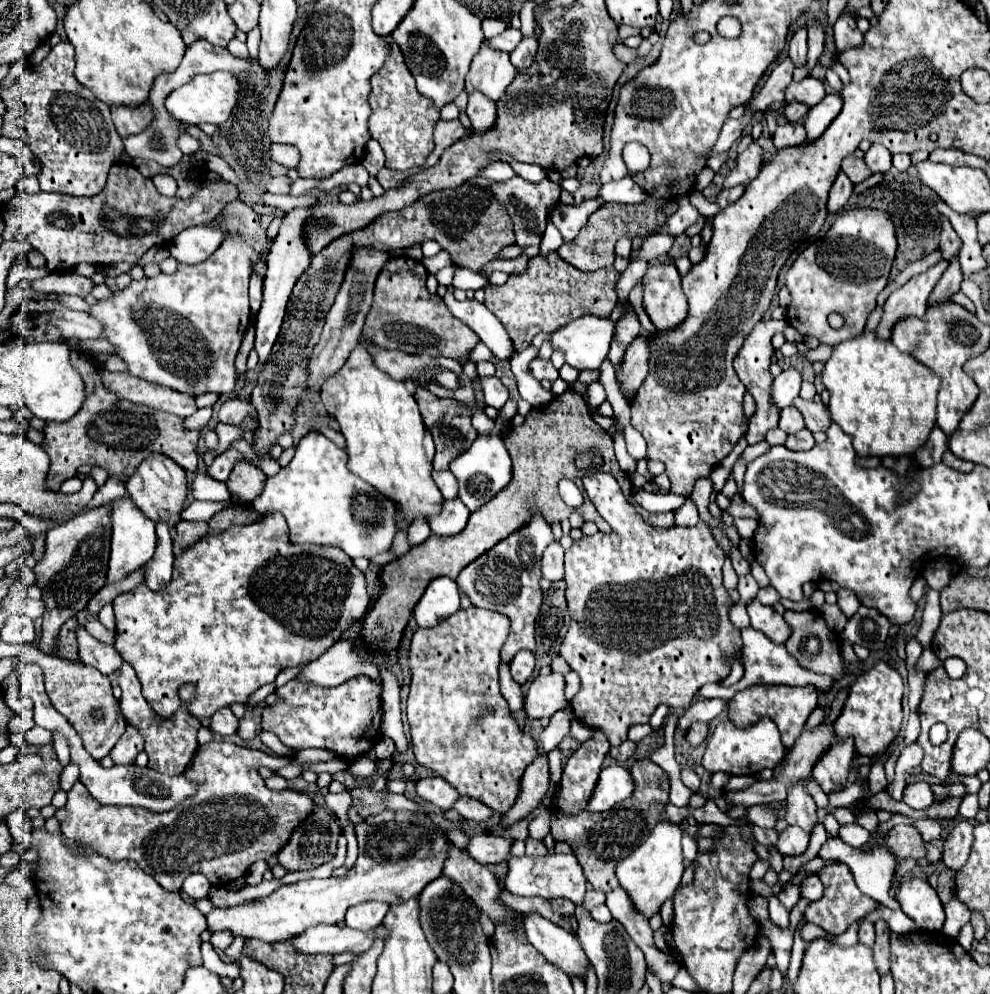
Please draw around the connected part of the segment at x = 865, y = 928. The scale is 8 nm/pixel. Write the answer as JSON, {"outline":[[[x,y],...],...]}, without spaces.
{"outline":[[[864,921],[858,929],[858,937],[860,937],[860,943],[872,947],[874,945],[874,923],[870,921]]]}

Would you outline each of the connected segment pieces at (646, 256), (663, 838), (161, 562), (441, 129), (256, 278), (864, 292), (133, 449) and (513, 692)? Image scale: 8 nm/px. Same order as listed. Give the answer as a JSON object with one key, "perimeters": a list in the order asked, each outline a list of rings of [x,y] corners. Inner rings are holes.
{"perimeters":[[[[650,235],[650,237],[646,237],[644,239],[644,243],[642,243],[642,247],[640,249],[636,249],[636,251],[632,251],[630,253],[630,257],[634,259],[634,261],[652,261],[652,259],[656,259],[656,257],[660,257],[660,255],[666,255],[668,251],[670,251],[670,247],[672,247],[672,235]]],[[[664,819],[652,829],[650,837],[616,867],[616,875],[620,879],[620,887],[624,887],[628,891],[628,895],[636,903],[636,909],[642,911],[646,917],[652,917],[654,913],[658,913],[660,905],[680,885],[682,873],[684,873],[684,865],[682,865],[684,857],[682,857],[680,839],[682,839],[680,825],[668,823]]],[[[158,523],[158,525],[156,525],[156,537],[158,537],[156,553],[154,553],[154,557],[144,565],[146,585],[148,585],[152,591],[158,591],[160,587],[166,587],[166,583],[172,579],[172,565],[174,565],[170,525],[168,525],[168,523]]],[[[456,119],[456,121],[438,121],[436,127],[434,127],[434,151],[432,155],[428,157],[428,163],[432,163],[436,157],[438,157],[438,143],[452,143],[456,141],[456,137],[462,137],[466,133],[464,125]]],[[[252,275],[250,279],[250,305],[252,305],[252,313],[256,313],[262,305],[262,275]]],[[[852,209],[842,215],[838,215],[836,223],[830,227],[830,231],[822,237],[810,243],[792,263],[792,267],[786,273],[786,289],[790,291],[790,305],[786,311],[786,323],[800,331],[804,337],[816,337],[820,343],[826,345],[838,345],[842,341],[848,341],[856,335],[860,335],[866,327],[866,319],[876,307],[878,293],[886,287],[892,259],[896,253],[896,235],[894,225],[888,219],[884,211],[876,209]],[[836,311],[842,313],[846,323],[842,329],[830,329],[828,315]]],[[[68,339],[66,343],[72,349],[72,367],[80,373],[84,381],[86,399],[74,417],[70,417],[68,421],[46,421],[42,429],[42,449],[50,457],[50,469],[46,479],[48,491],[58,491],[62,481],[74,477],[80,465],[98,465],[106,469],[108,475],[118,475],[122,481],[126,481],[136,471],[140,461],[146,459],[150,453],[170,455],[170,459],[174,459],[186,471],[198,470],[196,443],[200,431],[184,429],[184,419],[180,419],[178,415],[116,399],[110,391],[104,391],[104,385],[100,383],[100,369],[94,365],[92,357],[76,351],[76,339]]],[[[500,663],[500,687],[502,687],[502,695],[508,701],[508,707],[512,713],[522,709],[522,689],[520,685],[512,679],[510,675],[510,665],[508,663]]]]}

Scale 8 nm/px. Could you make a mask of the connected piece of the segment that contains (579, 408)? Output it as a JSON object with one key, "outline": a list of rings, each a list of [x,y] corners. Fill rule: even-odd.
{"outline":[[[568,389],[552,403],[548,403],[546,407],[534,407],[526,415],[520,427],[514,427],[508,431],[508,435],[504,435],[506,449],[512,457],[512,481],[500,493],[496,493],[484,507],[470,513],[468,525],[462,533],[452,535],[452,537],[430,535],[424,543],[416,545],[410,553],[402,555],[398,561],[380,567],[378,581],[382,583],[382,595],[368,609],[364,623],[362,623],[362,631],[360,631],[362,643],[370,651],[380,651],[380,653],[396,651],[402,641],[402,633],[408,625],[408,619],[412,617],[412,611],[416,603],[420,601],[420,597],[424,595],[428,583],[442,575],[456,579],[462,567],[470,565],[482,553],[492,549],[500,539],[520,529],[530,519],[534,507],[540,507],[548,523],[566,519],[568,507],[558,495],[558,481],[578,479],[580,473],[576,469],[576,453],[584,453],[596,447],[596,451],[604,459],[600,469],[606,473],[612,473],[612,477],[618,479],[622,493],[636,507],[636,511],[644,517],[644,521],[654,527],[674,527],[674,513],[648,513],[632,499],[630,475],[620,469],[616,455],[614,455],[612,439],[600,439],[600,427],[594,423],[584,399],[580,397],[582,395]],[[392,565],[404,565],[404,567],[392,567]]]}

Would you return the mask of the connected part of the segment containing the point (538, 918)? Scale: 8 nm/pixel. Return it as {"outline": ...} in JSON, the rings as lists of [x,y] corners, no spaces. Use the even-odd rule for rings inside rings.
{"outline":[[[540,913],[524,915],[524,929],[528,941],[556,967],[560,967],[566,975],[584,977],[586,971],[586,955],[580,947],[580,941],[574,933],[554,925]]]}

